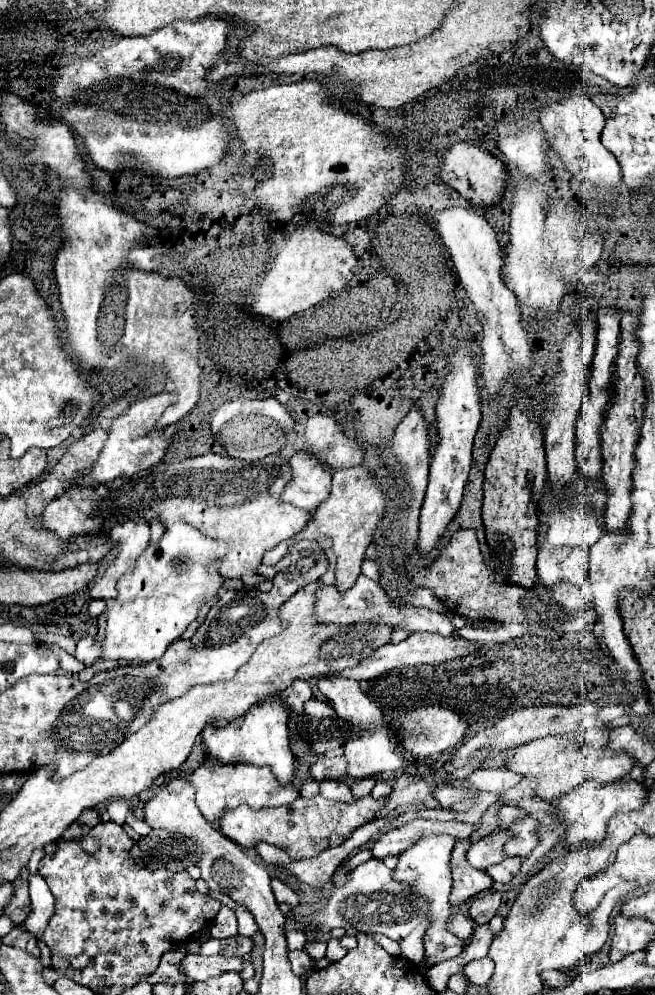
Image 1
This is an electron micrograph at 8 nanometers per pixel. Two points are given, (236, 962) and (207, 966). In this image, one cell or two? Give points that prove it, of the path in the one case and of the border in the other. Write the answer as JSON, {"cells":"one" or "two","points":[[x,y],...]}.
{"cells":"one","points":[[222,965]]}

